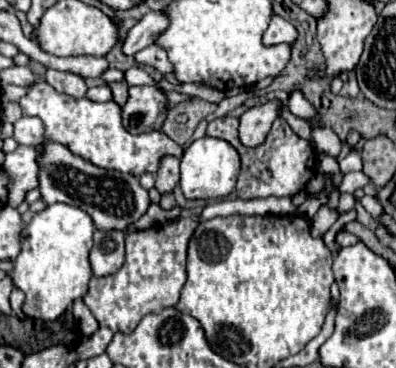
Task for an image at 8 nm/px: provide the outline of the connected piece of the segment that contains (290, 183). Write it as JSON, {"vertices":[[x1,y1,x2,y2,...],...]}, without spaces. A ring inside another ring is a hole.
{"vertices":[[216,118,208,124,206,134,212,138,224,138,228,140,240,154,242,158,242,168,238,174,238,184,236,184,236,194,240,200,254,200,254,198,268,198,268,196,294,196,300,190,306,188,306,184,314,178,316,174,316,154,314,154,314,146,296,136,292,132,292,128,288,126,288,122,284,118,278,118,280,122,272,126,274,130,280,130,280,142,272,142,270,138,256,146,256,148,246,148,242,146,242,142,238,140,238,118]]}

